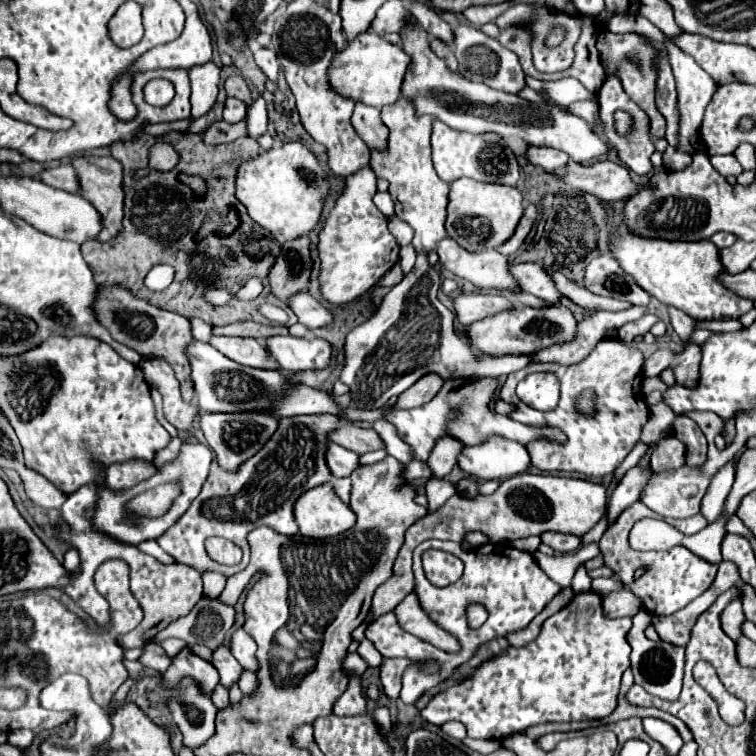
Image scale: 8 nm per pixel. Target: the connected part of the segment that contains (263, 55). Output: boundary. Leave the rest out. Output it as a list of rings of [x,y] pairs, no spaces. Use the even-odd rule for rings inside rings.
[[[259,47],[255,51],[255,61],[257,65],[263,69],[263,73],[271,79],[271,81],[277,81],[277,73],[279,73],[279,61],[277,61],[277,55],[273,49],[269,47]]]

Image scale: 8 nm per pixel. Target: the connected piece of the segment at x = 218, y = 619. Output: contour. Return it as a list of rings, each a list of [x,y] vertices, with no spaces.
[[[203,597],[187,617],[173,621],[157,633],[155,643],[161,643],[167,637],[183,639],[187,645],[201,643],[209,649],[217,649],[225,643],[225,635],[235,621],[235,609],[217,601]]]

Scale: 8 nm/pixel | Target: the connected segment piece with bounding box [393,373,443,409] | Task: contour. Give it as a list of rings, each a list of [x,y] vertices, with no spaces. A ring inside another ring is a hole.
[[[427,373],[399,395],[393,409],[413,409],[425,405],[427,401],[431,401],[431,397],[435,397],[435,393],[439,393],[439,387],[443,387],[443,379],[435,373]]]

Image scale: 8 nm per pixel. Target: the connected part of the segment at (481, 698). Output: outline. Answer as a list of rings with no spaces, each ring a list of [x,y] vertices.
[[[595,591],[579,593],[575,599],[563,607],[559,613],[549,617],[541,635],[517,649],[511,647],[505,655],[485,661],[467,681],[457,687],[451,687],[433,697],[427,709],[421,711],[421,717],[427,723],[443,725],[447,721],[461,721],[467,727],[469,737],[477,739],[505,739],[511,733],[537,723],[549,721],[585,721],[585,719],[603,719],[613,713],[617,707],[619,683],[623,671],[629,667],[631,647],[627,643],[627,633],[631,629],[631,619],[607,619],[601,609],[601,595]]]

